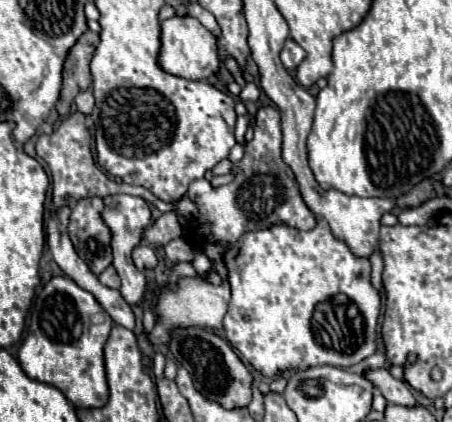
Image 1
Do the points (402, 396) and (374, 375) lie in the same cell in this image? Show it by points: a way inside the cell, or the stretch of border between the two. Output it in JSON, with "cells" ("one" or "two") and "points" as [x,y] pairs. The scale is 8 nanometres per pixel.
{"cells":"one","points":[[401,397]]}

